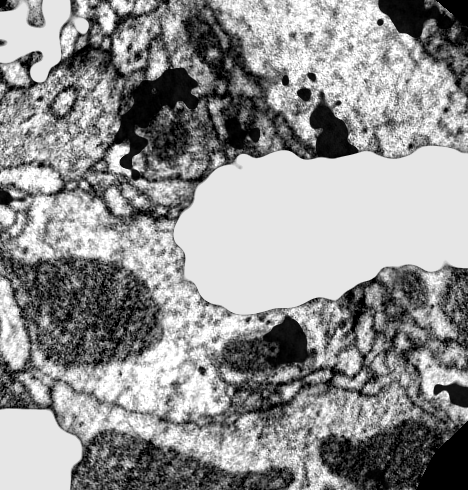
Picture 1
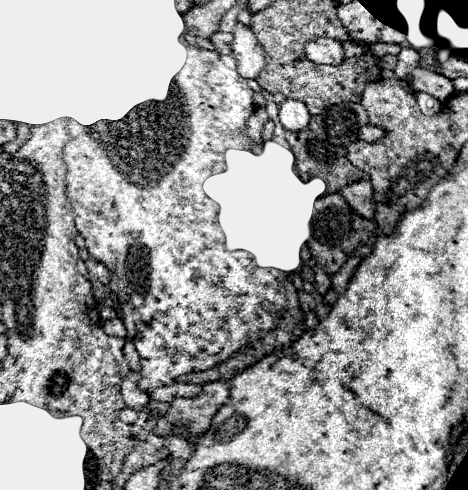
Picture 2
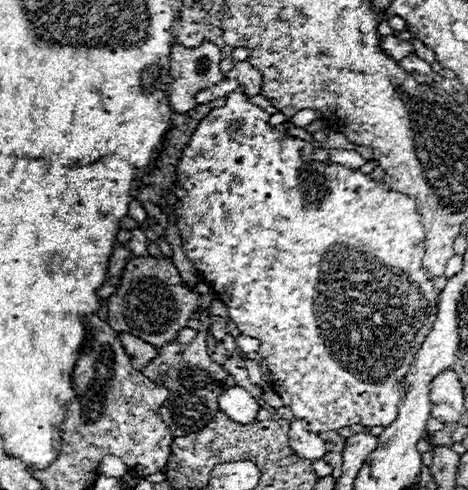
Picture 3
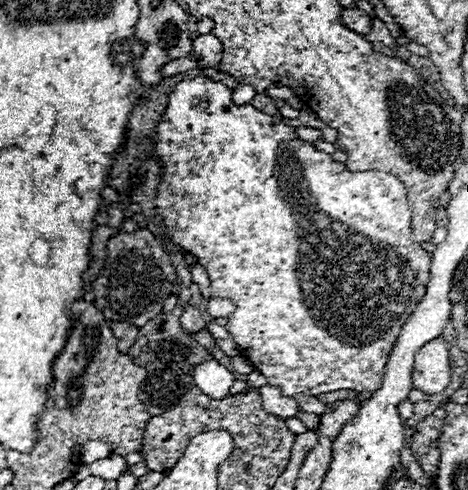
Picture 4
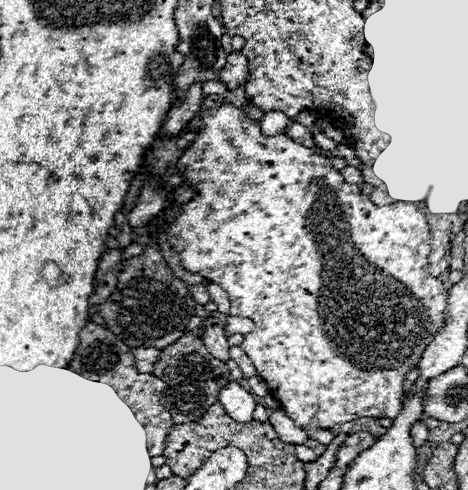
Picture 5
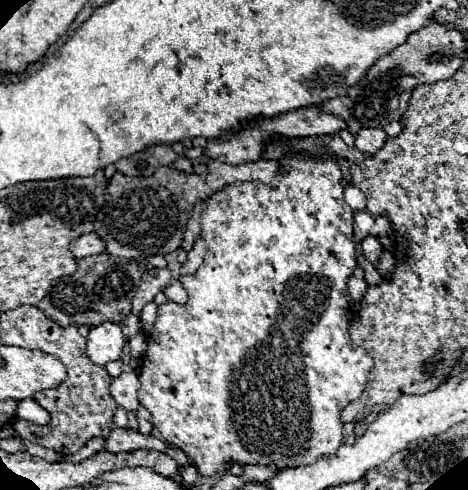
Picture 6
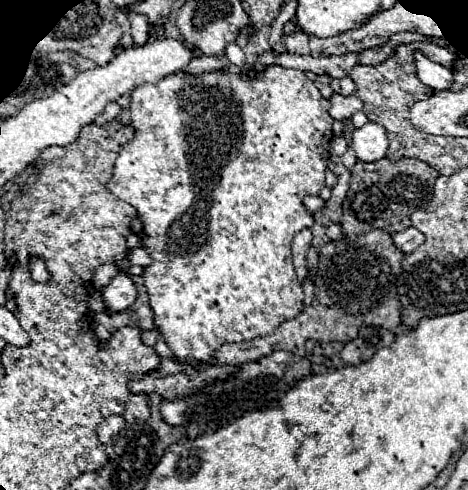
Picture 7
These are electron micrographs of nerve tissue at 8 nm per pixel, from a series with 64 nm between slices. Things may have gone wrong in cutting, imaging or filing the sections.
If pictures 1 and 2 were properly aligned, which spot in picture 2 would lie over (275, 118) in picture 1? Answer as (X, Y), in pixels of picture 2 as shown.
(367, 244)

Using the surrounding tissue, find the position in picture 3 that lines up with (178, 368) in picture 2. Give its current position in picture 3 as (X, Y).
(226, 111)

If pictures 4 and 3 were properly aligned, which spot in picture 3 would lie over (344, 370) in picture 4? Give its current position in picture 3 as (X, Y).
(362, 404)

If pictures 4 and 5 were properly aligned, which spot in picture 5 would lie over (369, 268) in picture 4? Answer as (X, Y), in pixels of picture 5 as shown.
(387, 302)

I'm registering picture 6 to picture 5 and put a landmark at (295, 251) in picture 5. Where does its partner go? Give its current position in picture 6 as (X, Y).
(265, 291)

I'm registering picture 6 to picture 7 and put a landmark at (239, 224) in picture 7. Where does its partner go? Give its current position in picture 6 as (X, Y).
(248, 295)

